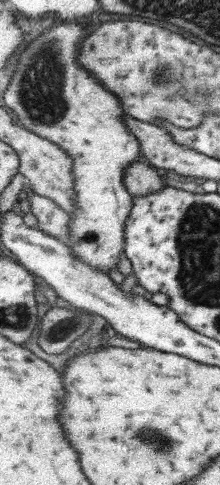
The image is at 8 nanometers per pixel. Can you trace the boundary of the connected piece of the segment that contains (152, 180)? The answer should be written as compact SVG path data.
M142 159L129 165L125 172L125 182L128 192L135 198L152 195L167 187L166 182L156 172L156 167Z

